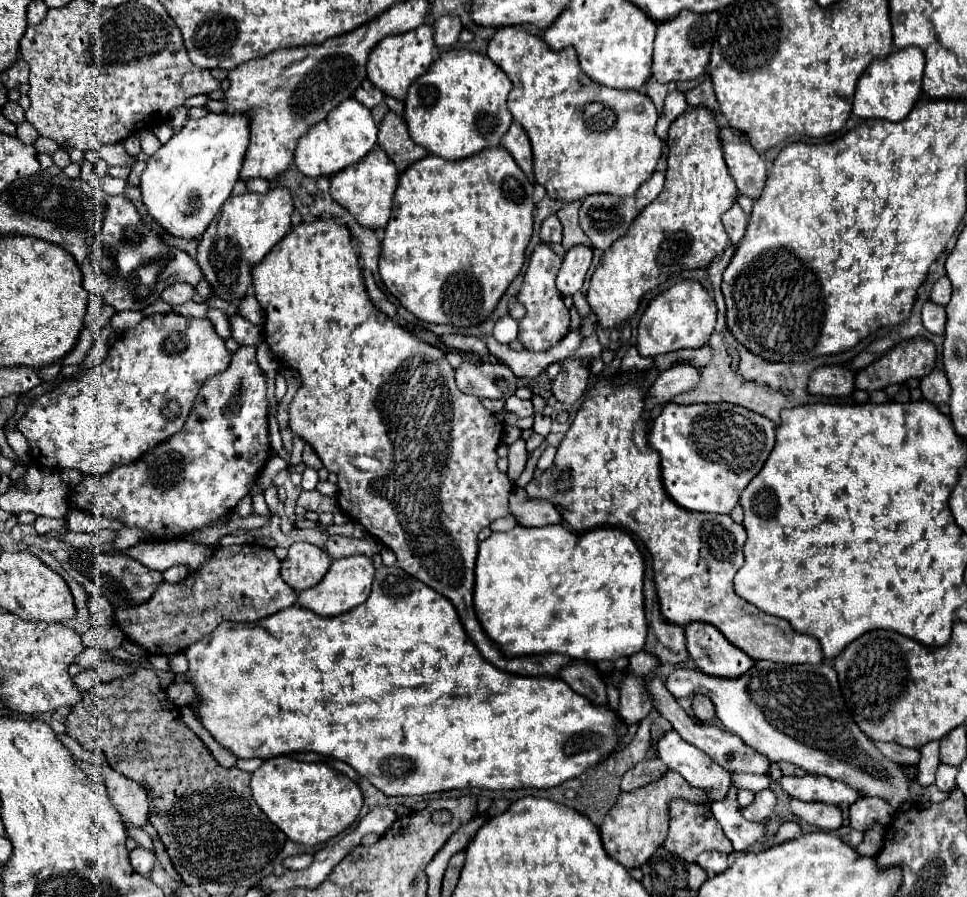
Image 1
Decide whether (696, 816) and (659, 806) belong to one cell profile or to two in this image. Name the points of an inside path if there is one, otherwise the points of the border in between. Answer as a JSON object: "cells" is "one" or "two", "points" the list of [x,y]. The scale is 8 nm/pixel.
{"cells":"two","points":[[664,848],[671,820],[669,803],[672,803],[674,800],[683,800],[693,803],[693,805],[704,807],[707,811],[711,810]]}

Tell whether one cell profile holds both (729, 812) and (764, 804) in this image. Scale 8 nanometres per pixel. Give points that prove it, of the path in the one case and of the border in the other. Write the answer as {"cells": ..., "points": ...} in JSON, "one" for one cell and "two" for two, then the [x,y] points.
{"cells":"two","points":[[740,808],[741,815],[743,815],[743,817],[745,817],[747,821],[759,823],[764,822]]}

